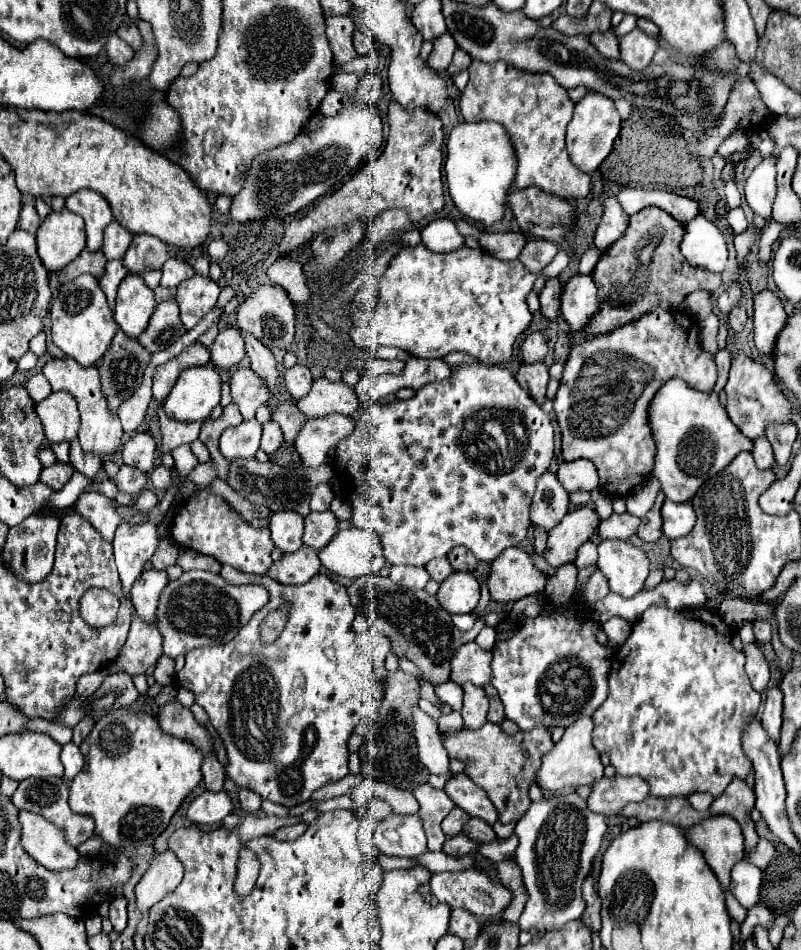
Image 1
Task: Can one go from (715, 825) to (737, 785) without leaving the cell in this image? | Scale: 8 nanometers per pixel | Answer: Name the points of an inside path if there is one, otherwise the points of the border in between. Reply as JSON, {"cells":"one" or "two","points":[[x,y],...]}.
{"cells":"two","points":[[709,815],[728,815],[732,816],[733,819],[736,819],[737,823],[740,823],[741,826],[746,851]]}

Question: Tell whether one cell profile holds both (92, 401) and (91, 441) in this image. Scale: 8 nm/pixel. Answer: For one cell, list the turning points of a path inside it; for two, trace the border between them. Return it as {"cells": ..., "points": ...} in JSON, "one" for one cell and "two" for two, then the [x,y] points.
{"cells":"one","points":[[99,417],[90,439]]}

